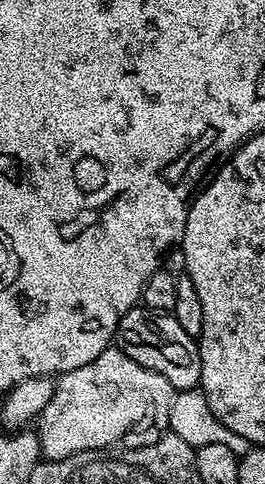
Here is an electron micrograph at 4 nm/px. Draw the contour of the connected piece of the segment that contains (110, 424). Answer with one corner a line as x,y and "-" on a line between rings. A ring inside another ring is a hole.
116,346
105,348
95,362
56,377
53,397
35,421
42,457
62,460
80,452
112,449
112,444
119,443
140,424
145,428
158,424
161,430
168,429
169,403
174,395
175,389
163,374
139,366

